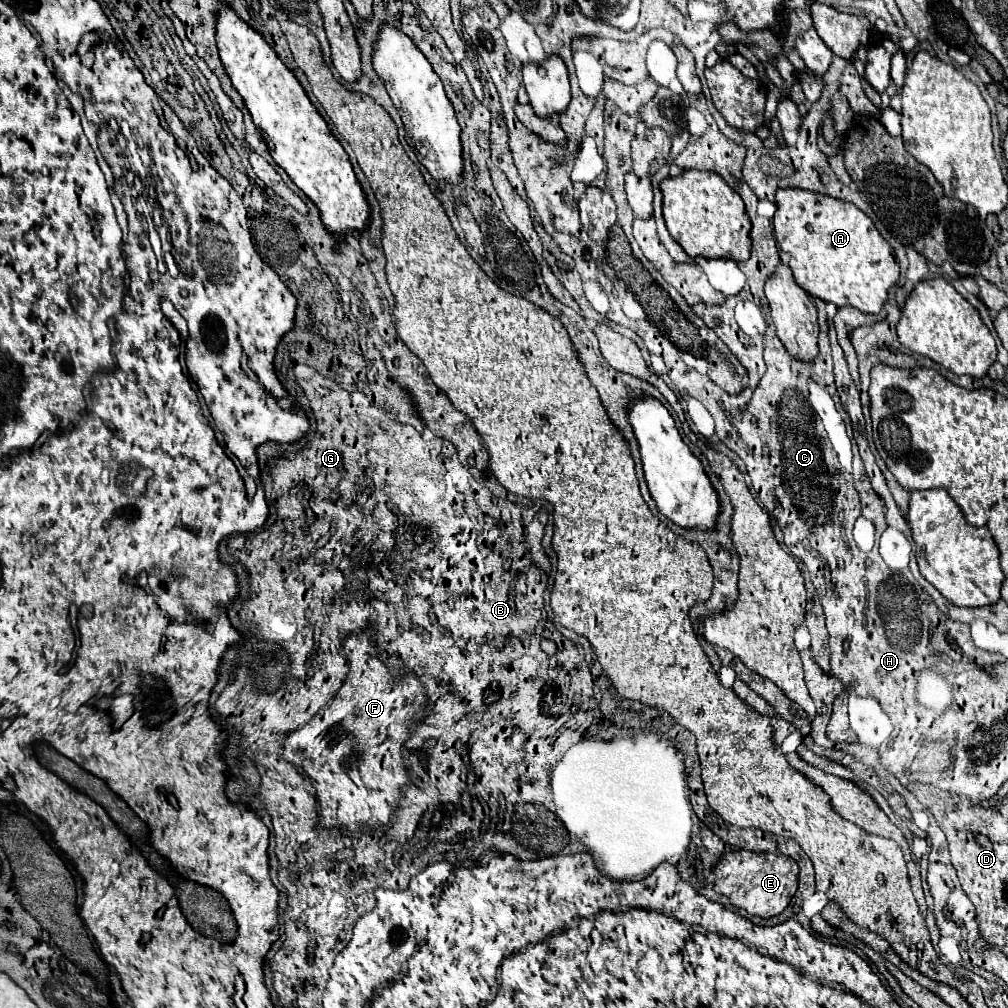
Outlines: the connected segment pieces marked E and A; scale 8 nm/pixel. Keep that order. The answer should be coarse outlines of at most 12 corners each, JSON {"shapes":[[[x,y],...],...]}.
{"shapes":[[[730,851],[714,887],[748,915],[782,913],[798,863],[782,853]],[[778,189],[796,283],[878,313],[900,269],[856,205]]]}

